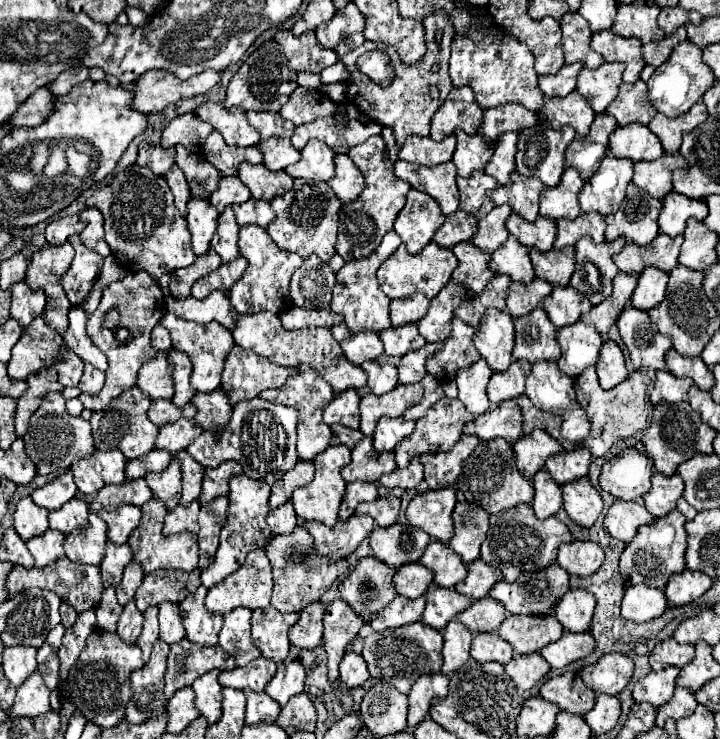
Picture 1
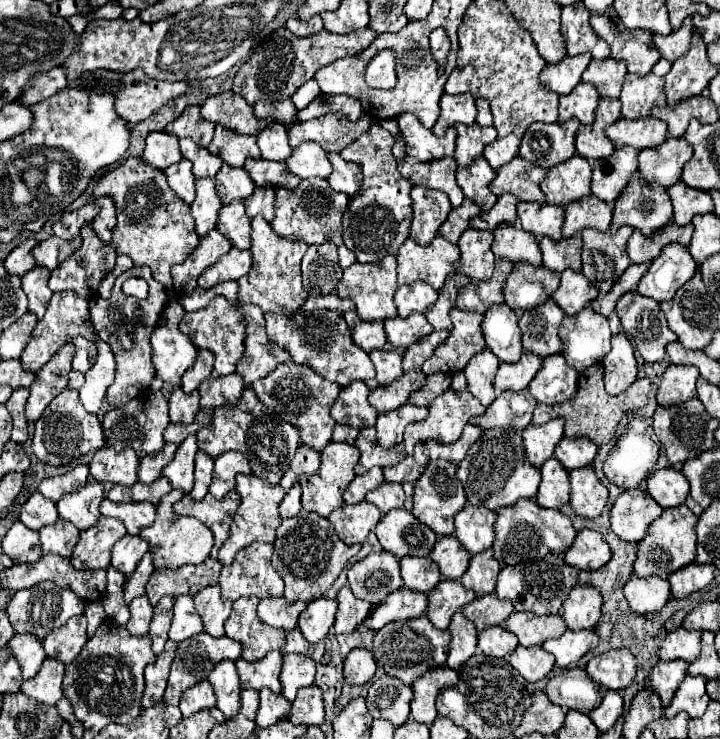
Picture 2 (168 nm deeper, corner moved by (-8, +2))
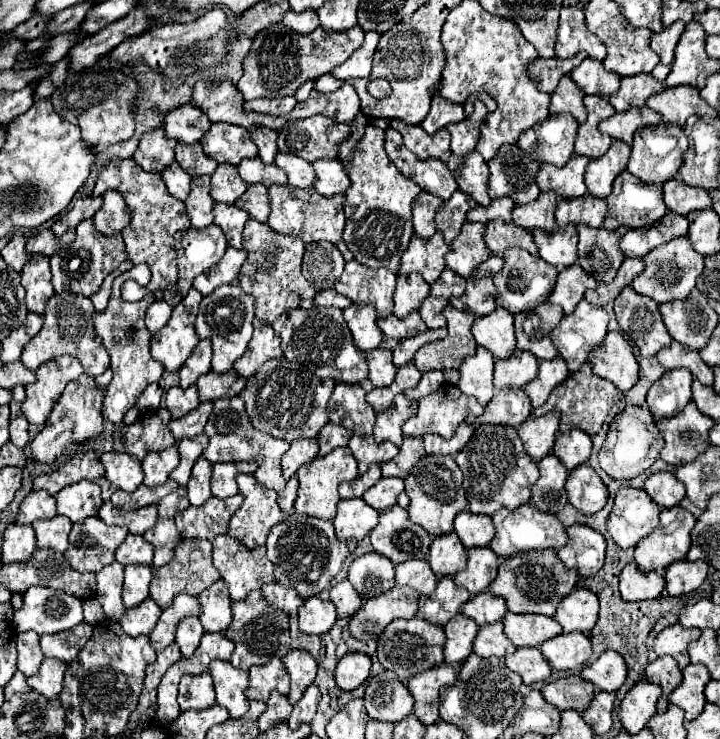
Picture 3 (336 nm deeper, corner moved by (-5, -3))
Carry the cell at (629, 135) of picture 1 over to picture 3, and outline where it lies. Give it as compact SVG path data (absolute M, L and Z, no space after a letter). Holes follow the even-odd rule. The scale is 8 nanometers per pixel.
M631 107L629 111L621 111L615 113L613 117L605 119L599 123L599 131L607 133L613 139L625 141L627 145L633 143L633 133L641 127L649 127L649 125L657 125L661 123L661 115L657 115L657 111L649 109L649 107Z

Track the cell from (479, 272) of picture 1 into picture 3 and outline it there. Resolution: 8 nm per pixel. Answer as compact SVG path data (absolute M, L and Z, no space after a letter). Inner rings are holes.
M467 221L451 243L451 253L447 253L447 267L467 279L471 271L491 255L491 251L485 247L483 235L485 223Z

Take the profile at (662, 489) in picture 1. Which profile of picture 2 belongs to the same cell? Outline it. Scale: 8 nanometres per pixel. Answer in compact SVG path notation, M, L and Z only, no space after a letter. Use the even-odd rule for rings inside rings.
M662 468L650 474L648 478L648 494L662 506L672 508L686 500L688 496L688 480L680 470Z

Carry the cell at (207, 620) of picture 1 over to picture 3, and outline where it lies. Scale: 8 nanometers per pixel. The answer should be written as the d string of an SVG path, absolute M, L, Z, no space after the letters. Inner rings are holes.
M219 579L207 587L199 597L201 603L201 623L207 633L223 633L231 623L231 599L225 581Z

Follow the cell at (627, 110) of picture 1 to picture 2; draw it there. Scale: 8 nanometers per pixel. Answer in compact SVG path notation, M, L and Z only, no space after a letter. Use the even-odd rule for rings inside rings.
M626 74L626 82L620 94L622 102L622 116L624 118L648 118L654 106L664 108L666 100L662 94L664 80L648 74L648 76L634 76Z

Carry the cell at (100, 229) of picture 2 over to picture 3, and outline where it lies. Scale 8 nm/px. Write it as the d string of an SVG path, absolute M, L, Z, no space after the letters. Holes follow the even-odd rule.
M105 191L103 195L103 205L93 217L95 227L103 235L113 235L125 229L129 225L129 211L125 207L125 199L117 191Z

